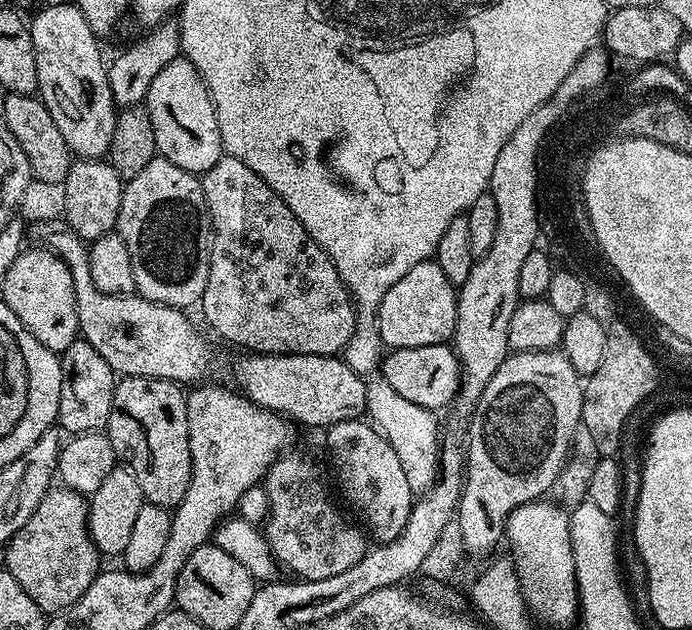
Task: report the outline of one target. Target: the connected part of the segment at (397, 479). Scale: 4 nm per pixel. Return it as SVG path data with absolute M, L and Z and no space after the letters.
M360 418L333 424L327 429L326 436L328 436L328 452L332 455L333 466L336 467L336 480L340 483L345 498L364 515L366 523L372 524L371 539L388 544L394 538L398 538L412 513L414 493L406 482L406 474L402 474L402 466L398 466L390 442L386 442L386 438L380 435L371 423Z

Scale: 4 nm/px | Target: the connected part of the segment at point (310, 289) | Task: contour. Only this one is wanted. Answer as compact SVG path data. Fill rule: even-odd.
M227 154L221 155L220 161L214 166L210 166L208 172L203 173L200 185L204 191L206 206L212 223L210 274L206 282L206 290L201 294L198 305L199 311L204 311L205 322L222 339L237 344L240 350L247 350L249 353L267 352L269 356L277 356L278 354L335 356L343 353L345 346L350 342L350 338L357 331L356 305L351 292L344 284L344 279L338 274L334 262L328 257L326 250L322 250L322 246L318 246L318 242L314 242L314 238L310 238L310 234L306 234L306 226L302 226L302 222L298 222L298 218L294 218L294 210L290 210L290 206L286 206L286 202L282 202L282 198L278 198L278 194L274 194L274 190L270 190L270 186L266 186L266 182L262 182L262 178L258 178L258 174L254 174L254 170L250 170L250 166L246 166L246 162L238 162L238 158Z

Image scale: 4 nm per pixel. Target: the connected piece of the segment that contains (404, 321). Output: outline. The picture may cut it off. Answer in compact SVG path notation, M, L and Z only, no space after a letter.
M435 259L423 260L408 271L390 290L386 290L386 298L382 298L380 309L376 315L376 331L380 333L380 340L385 349L413 348L414 346L434 346L449 343L456 335L456 297L457 285L442 274L442 266L436 264Z

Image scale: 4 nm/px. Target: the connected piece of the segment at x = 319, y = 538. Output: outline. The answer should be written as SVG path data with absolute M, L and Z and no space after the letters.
M288 450L270 466L267 476L262 481L263 488L269 498L266 523L262 531L268 538L268 545L274 554L277 565L293 577L302 580L321 580L334 578L334 574L342 574L342 570L350 570L368 551L370 544L364 536L344 517L344 512L332 501L324 480L320 477L320 468L304 452Z

